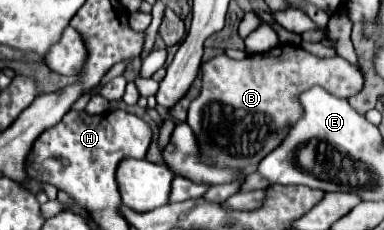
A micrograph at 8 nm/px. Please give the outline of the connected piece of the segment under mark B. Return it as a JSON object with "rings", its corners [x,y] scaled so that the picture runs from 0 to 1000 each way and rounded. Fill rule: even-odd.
{"rings":[[[737,187],[716,213],[674,239],[643,239],[628,265],[612,265],[591,239],[565,239],[549,265],[534,274],[534,317],[523,352],[518,413],[497,439],[487,474],[487,535],[497,543],[523,700],[534,717],[555,717],[570,735],[622,735],[633,752],[654,752],[669,735],[669,709],[732,622],[742,596],[742,570],[784,509],[784,457],[773,448],[773,413],[815,370],[846,378],[857,404],[878,422],[909,430],[914,413],[935,404],[945,378],[945,335],[935,291],[914,283],[904,257],[872,239],[872,248],[826,248],[799,230],[784,204]]]}

